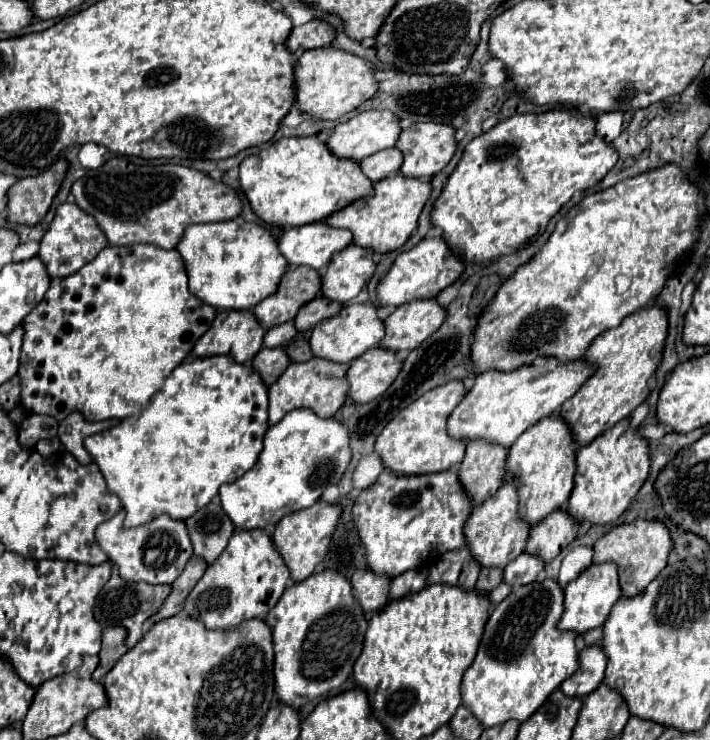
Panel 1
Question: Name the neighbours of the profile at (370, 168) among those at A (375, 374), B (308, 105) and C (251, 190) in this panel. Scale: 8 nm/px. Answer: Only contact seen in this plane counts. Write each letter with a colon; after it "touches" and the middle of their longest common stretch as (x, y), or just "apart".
A: apart
B: apart
C: touches (365, 173)

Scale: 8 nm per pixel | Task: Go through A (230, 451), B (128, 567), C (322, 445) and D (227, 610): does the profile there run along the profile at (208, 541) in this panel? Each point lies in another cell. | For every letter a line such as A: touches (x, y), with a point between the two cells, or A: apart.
A: touches (200, 508)
B: touches (189, 536)
C: touches (225, 512)
D: touches (225, 548)

